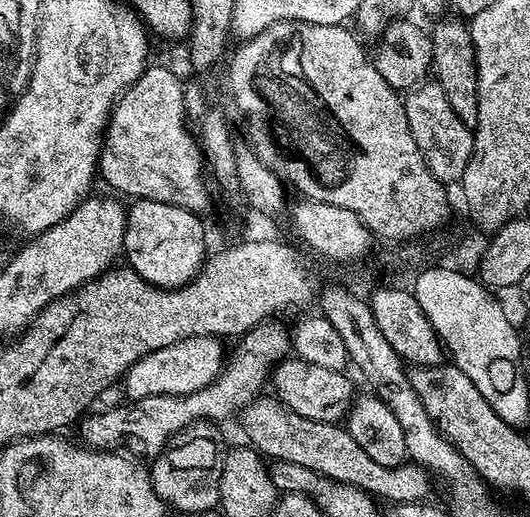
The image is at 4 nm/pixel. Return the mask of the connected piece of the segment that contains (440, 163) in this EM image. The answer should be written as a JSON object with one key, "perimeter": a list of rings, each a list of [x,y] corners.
{"perimeter":[[[426,81],[413,88],[405,96],[404,102],[412,141],[416,141],[428,169],[442,184],[457,184],[461,180],[464,169],[468,169],[468,161],[472,157],[473,130],[464,125],[456,117],[456,113],[452,113],[452,105],[448,105],[448,97],[444,97],[444,89],[440,89],[437,81]]]}

